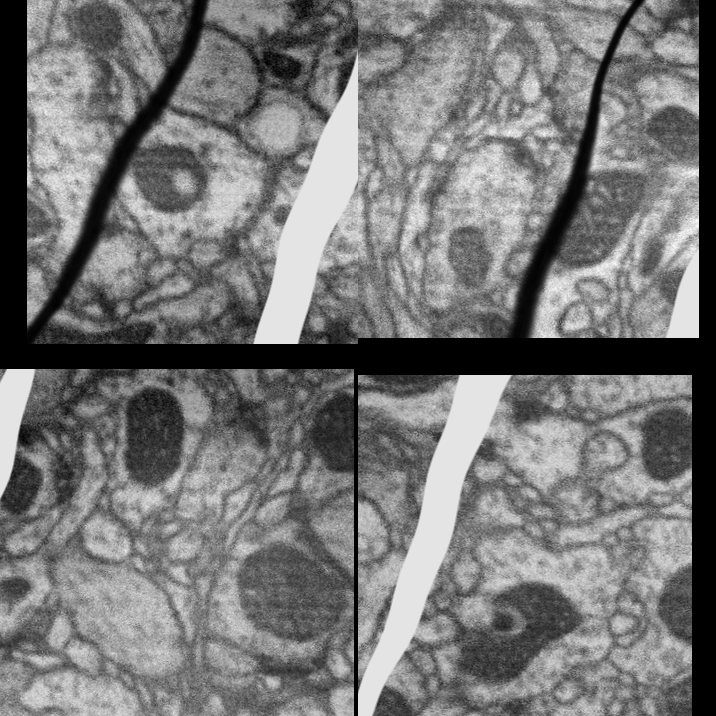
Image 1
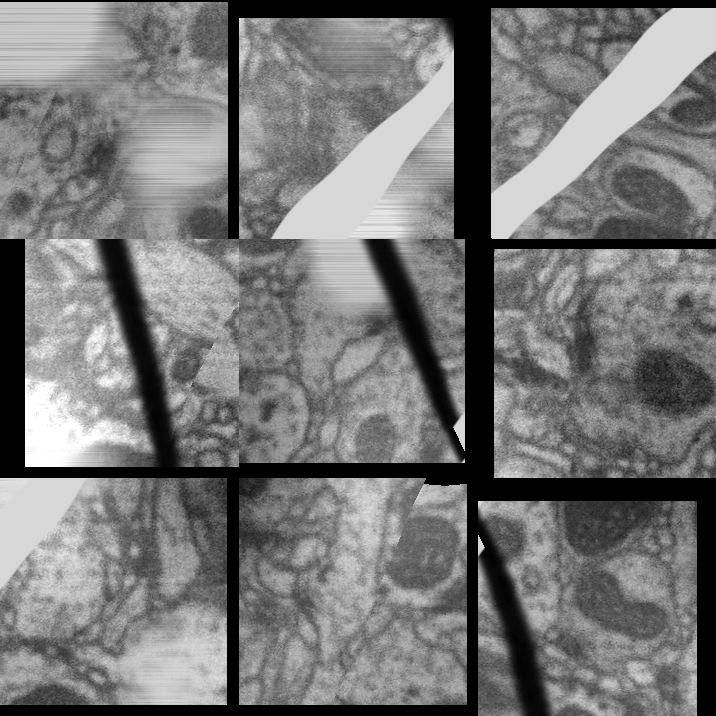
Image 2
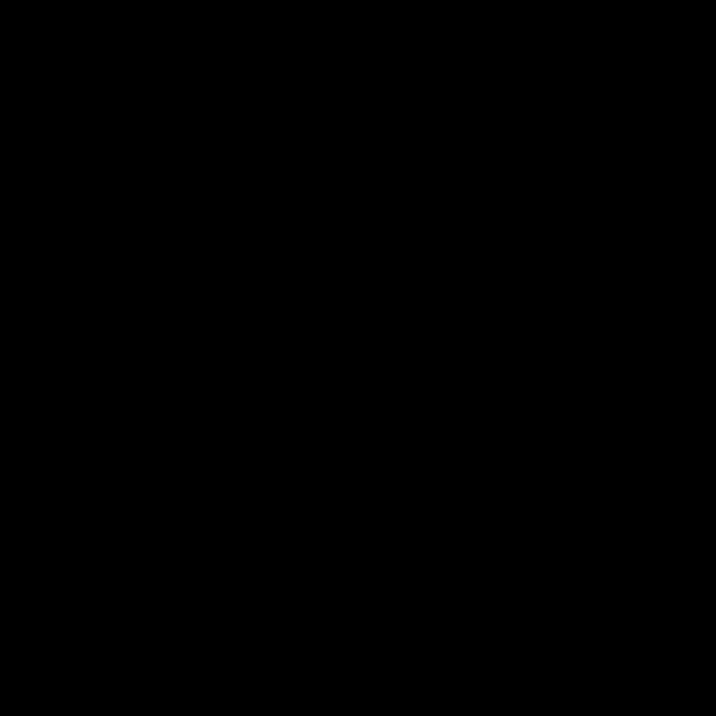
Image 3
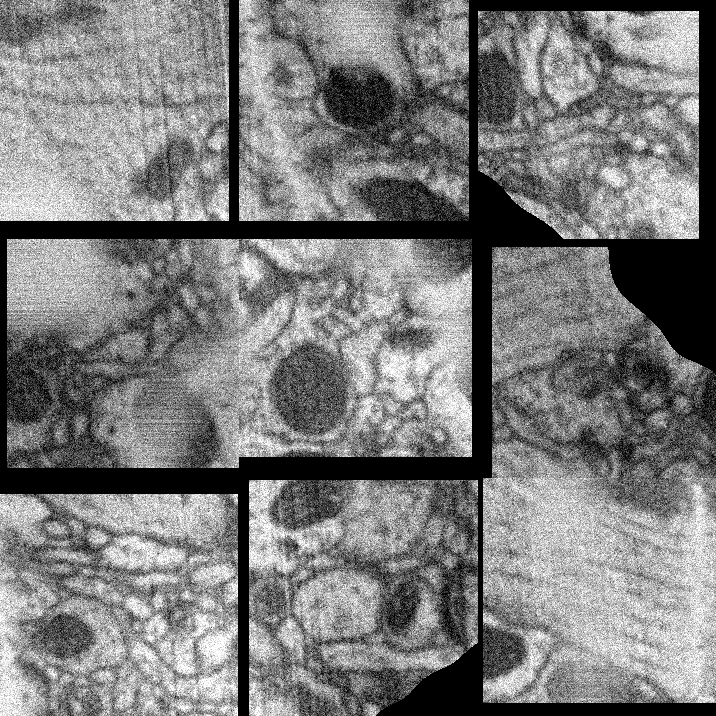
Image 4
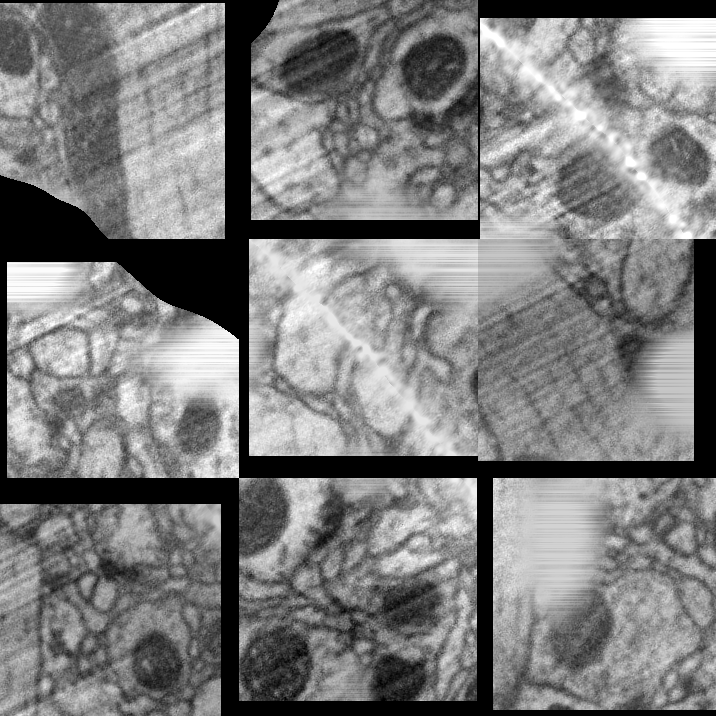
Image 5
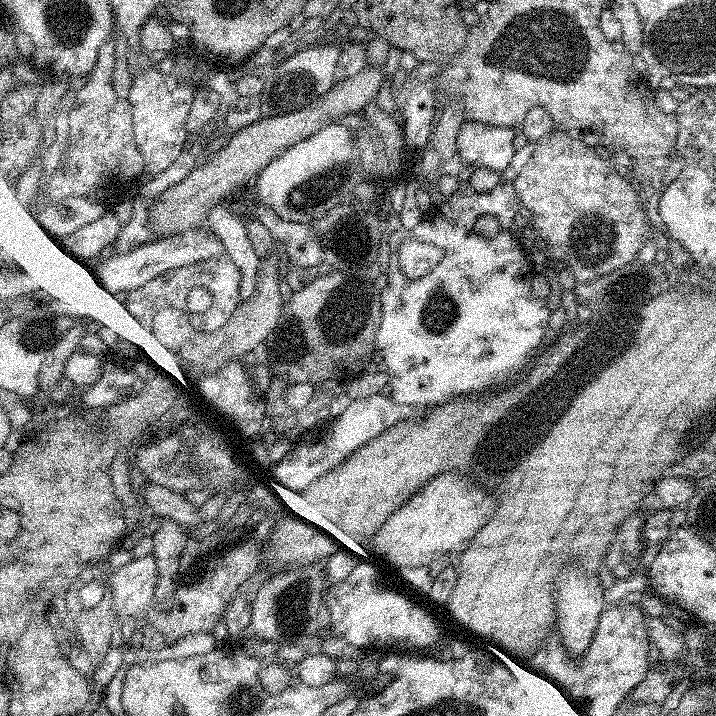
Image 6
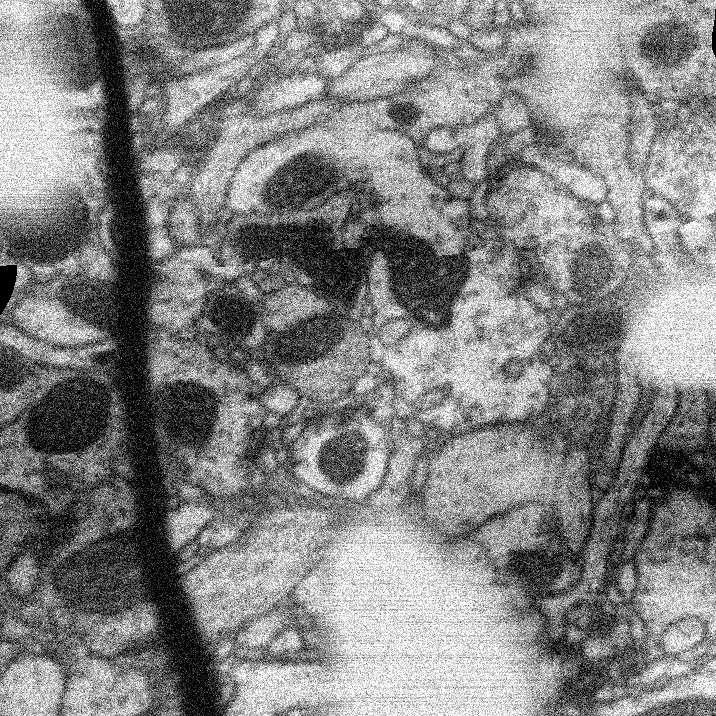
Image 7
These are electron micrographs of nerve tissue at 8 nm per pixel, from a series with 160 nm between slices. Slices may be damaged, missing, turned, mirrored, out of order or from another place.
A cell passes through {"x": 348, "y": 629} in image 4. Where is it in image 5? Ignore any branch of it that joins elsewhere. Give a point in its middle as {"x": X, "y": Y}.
{"x": 64, "y": 354}

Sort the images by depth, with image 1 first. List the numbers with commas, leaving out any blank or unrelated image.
1, 7, 2, 6, 5, 4

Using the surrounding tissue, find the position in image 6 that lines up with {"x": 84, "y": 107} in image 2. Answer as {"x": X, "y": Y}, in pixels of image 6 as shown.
{"x": 149, "y": 294}

